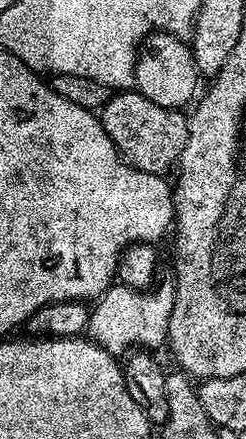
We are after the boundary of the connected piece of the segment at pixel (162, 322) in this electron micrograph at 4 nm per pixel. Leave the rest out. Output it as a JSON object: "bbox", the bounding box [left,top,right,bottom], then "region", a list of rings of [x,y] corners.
{"bbox":[87,280,175,355],"region":[[[160,280],[153,291],[130,289],[127,285],[112,284],[111,288],[94,302],[91,318],[87,324],[90,340],[105,351],[116,355],[127,355],[132,350],[155,351],[167,340],[169,315],[175,306],[174,280]]]}

